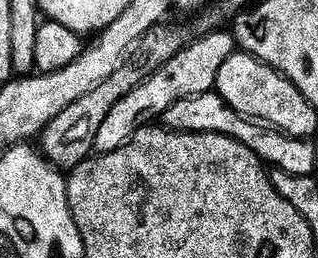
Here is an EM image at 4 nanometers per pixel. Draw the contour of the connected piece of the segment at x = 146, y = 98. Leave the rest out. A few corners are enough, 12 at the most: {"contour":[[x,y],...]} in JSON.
{"contour":[[234,33],[196,37],[120,102],[95,141],[99,154],[131,139],[143,110],[212,93]]}

